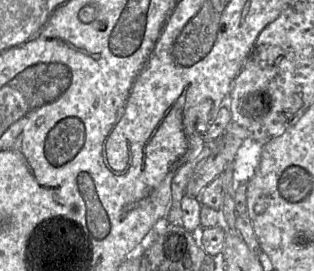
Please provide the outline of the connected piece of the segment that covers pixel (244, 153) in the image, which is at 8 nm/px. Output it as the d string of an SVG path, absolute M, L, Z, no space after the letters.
M250 138L243 141L231 166L236 184L247 184L254 177L264 144Z

